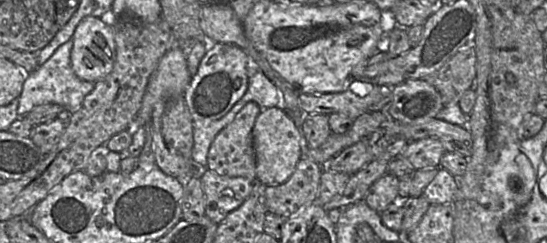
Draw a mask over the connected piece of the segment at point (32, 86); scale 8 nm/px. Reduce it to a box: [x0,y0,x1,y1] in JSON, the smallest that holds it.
[17,37,95,117]

